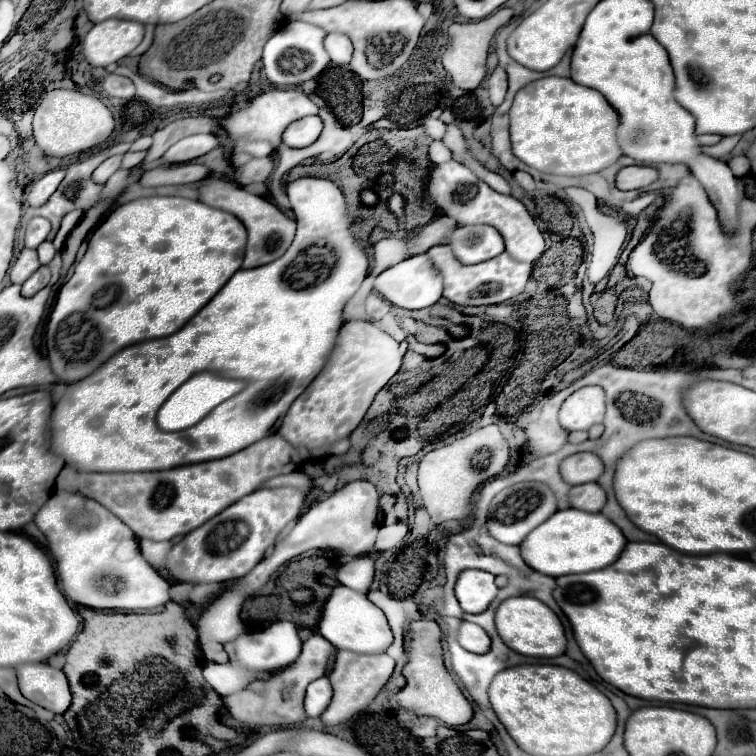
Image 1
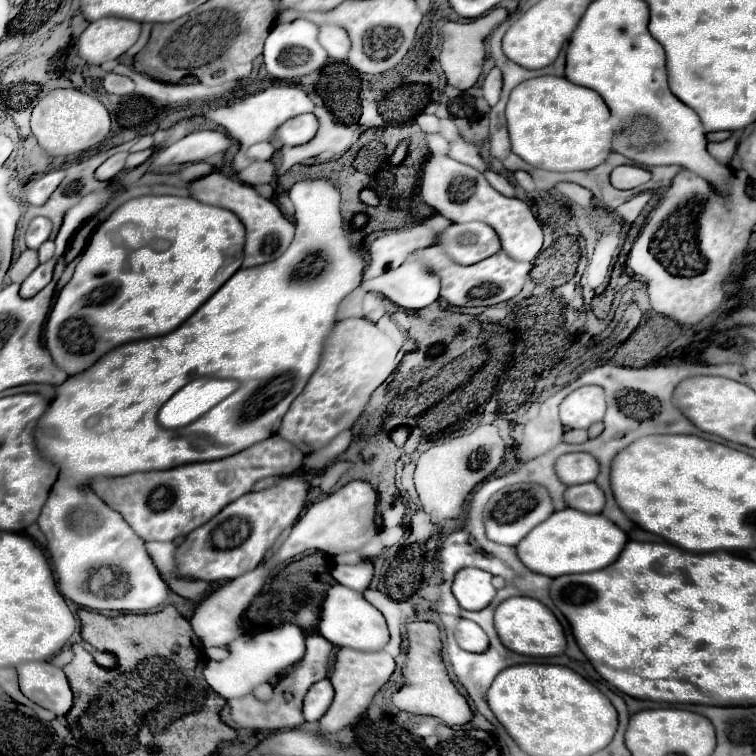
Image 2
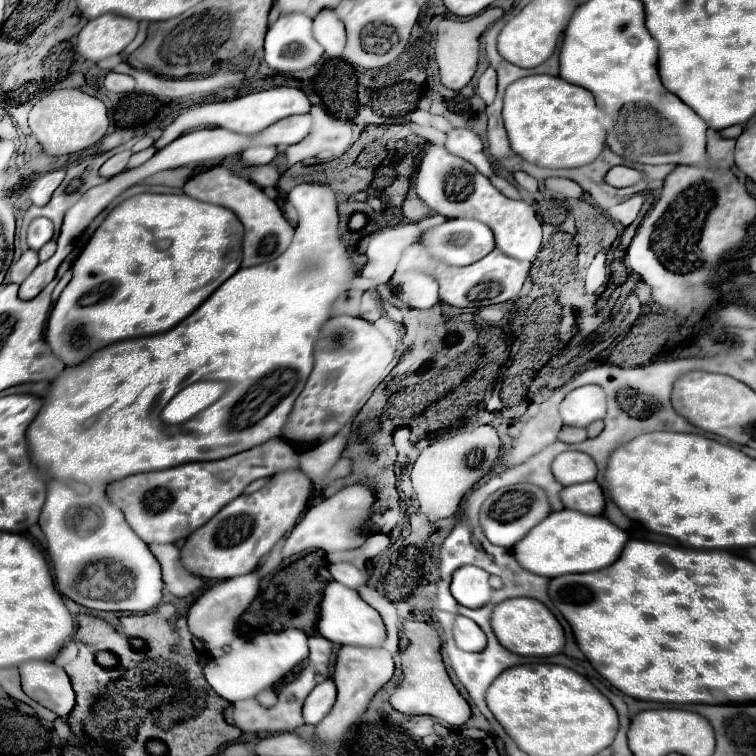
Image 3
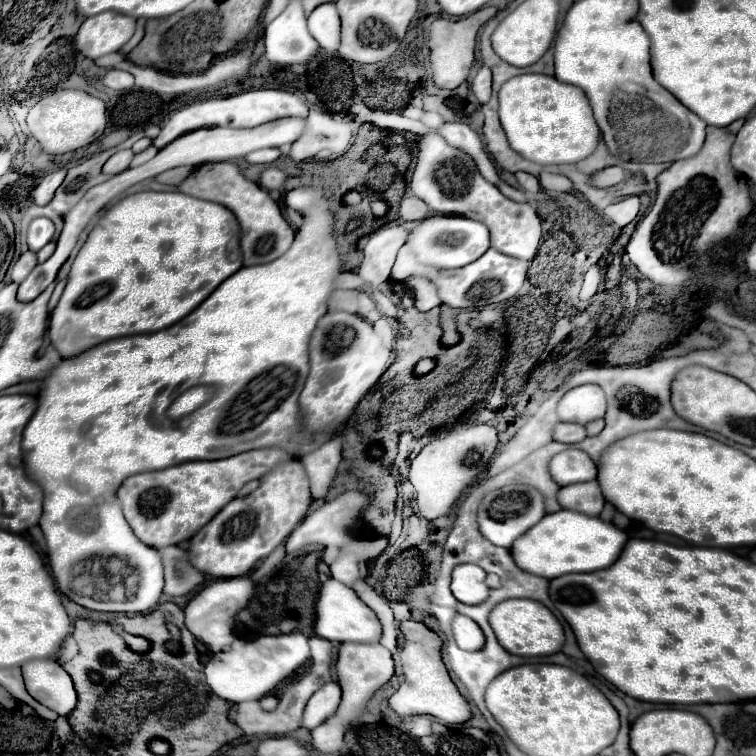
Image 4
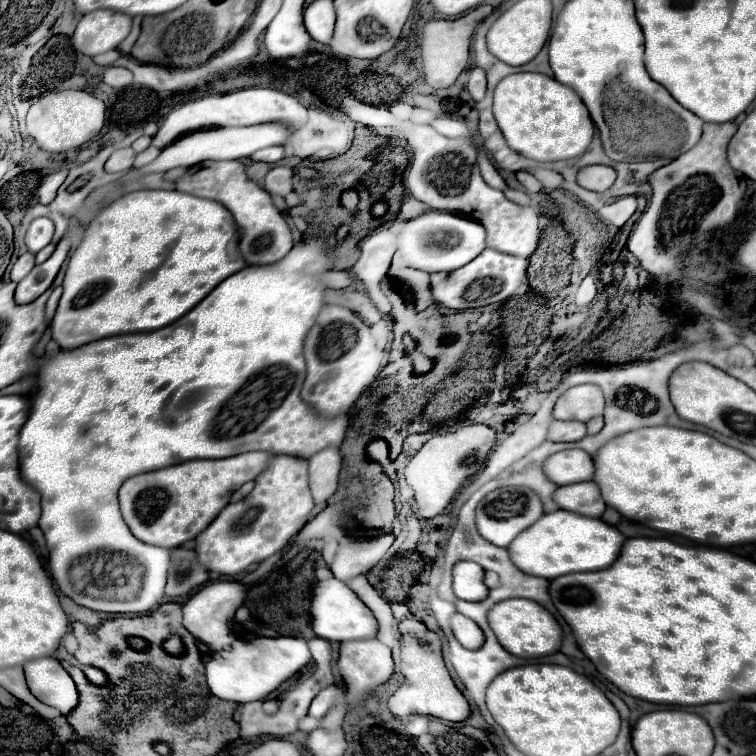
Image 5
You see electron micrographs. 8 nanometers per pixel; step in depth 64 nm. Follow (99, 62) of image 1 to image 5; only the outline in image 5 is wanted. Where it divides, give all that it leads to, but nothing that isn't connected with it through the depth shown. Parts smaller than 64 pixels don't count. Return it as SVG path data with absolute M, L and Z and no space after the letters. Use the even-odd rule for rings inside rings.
M94 10L80 18L70 38L74 50L96 56L118 48L118 44L130 34L132 16L114 10Z

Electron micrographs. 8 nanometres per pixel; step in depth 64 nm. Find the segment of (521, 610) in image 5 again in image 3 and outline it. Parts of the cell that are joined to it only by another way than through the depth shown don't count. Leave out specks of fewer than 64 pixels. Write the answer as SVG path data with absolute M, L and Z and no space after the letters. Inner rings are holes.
M534 598L504 600L492 612L492 630L500 644L520 656L554 656L564 650L564 630L556 616Z

